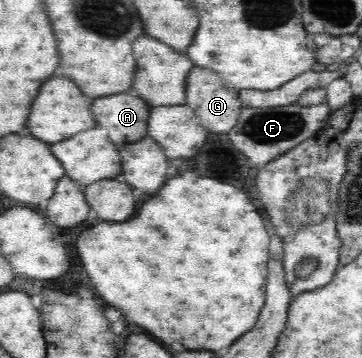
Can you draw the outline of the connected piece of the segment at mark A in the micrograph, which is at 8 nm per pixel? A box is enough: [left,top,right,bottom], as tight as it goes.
[90,92,149,144]

